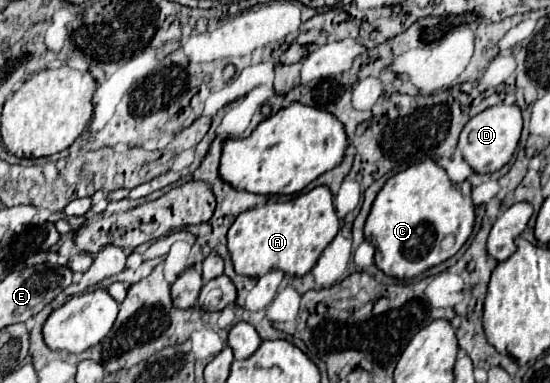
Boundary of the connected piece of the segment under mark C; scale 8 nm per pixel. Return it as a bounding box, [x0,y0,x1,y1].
[364,159,474,279]

